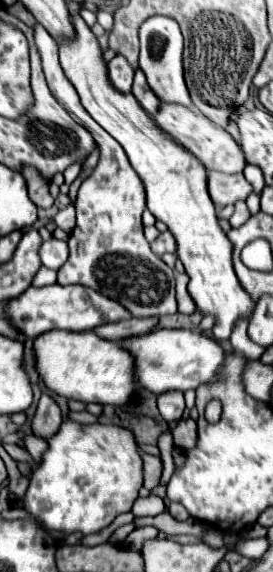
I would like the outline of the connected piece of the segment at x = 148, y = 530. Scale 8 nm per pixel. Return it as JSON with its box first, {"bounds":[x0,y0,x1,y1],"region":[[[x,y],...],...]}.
{"bounds":[124,525,158,553],"region":[[[144,525],[144,527],[134,529],[134,531],[132,531],[132,533],[126,537],[124,545],[126,545],[126,547],[130,547],[132,551],[140,553],[140,547],[144,545],[144,541],[154,539],[156,535],[158,535],[158,529],[156,529],[156,527],[152,527],[152,525]]]}

